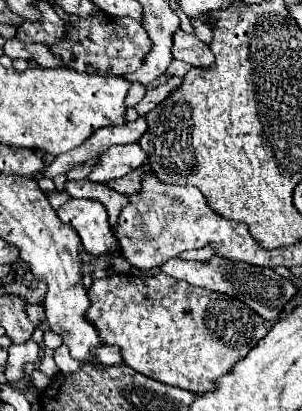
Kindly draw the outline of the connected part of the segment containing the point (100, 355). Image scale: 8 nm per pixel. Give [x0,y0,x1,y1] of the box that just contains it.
[96,344,124,366]

